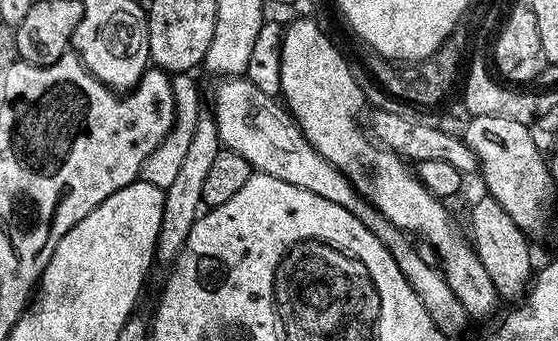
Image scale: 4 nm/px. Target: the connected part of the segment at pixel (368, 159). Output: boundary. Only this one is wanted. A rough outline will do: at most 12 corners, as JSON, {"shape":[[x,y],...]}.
{"shape":[[312,19],[278,82],[302,135],[396,228],[438,253],[471,319],[500,305],[443,199],[363,127],[351,63]]}

